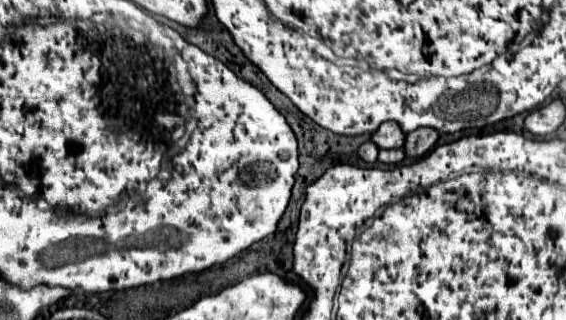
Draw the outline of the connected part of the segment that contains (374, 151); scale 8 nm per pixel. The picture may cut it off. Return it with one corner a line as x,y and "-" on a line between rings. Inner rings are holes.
368,141
368,143
362,143
360,147
358,147
358,157
364,161
364,163
376,163
376,155
378,155
378,147
372,143
372,141

